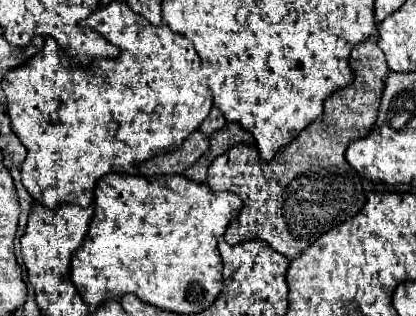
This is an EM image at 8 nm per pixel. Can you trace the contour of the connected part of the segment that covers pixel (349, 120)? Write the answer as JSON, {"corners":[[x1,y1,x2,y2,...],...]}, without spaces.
{"corners":[[368,37,352,49,350,69,354,71,354,83,334,91,324,101,322,115,314,123,310,123,290,145,282,147,282,151,278,151,274,159,264,161,254,145,238,143,230,147,226,153,222,153,218,159,214,159,214,163,208,167,206,183,214,191,232,191,244,201,244,211,228,225,224,233,226,243,238,245,244,241,260,239,260,241,266,241,270,247,274,247,284,257,294,259,294,257,300,257,302,251,308,245,312,245,322,233,354,217,362,209,362,205,366,203,362,179,344,159,344,151,352,139,360,139,366,133,370,133,376,121,380,93,382,93,382,79,386,77,386,71,388,71,382,49,376,45,376,37]]}

